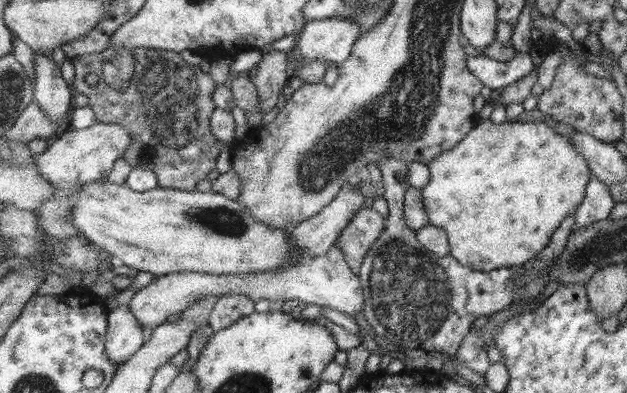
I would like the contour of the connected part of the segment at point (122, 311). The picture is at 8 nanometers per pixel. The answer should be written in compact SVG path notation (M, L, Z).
M130 304L118 306L110 314L107 354L116 365L122 365L144 346L144 330L133 316Z

